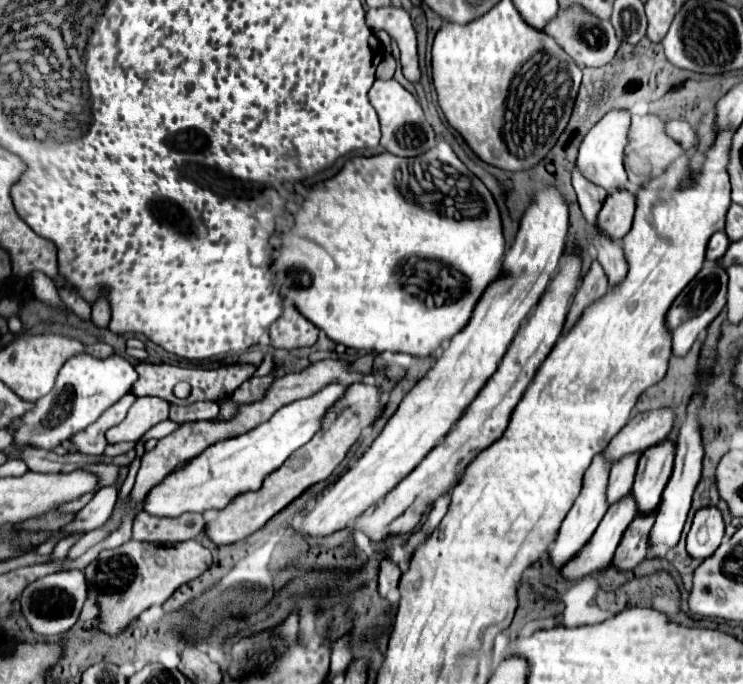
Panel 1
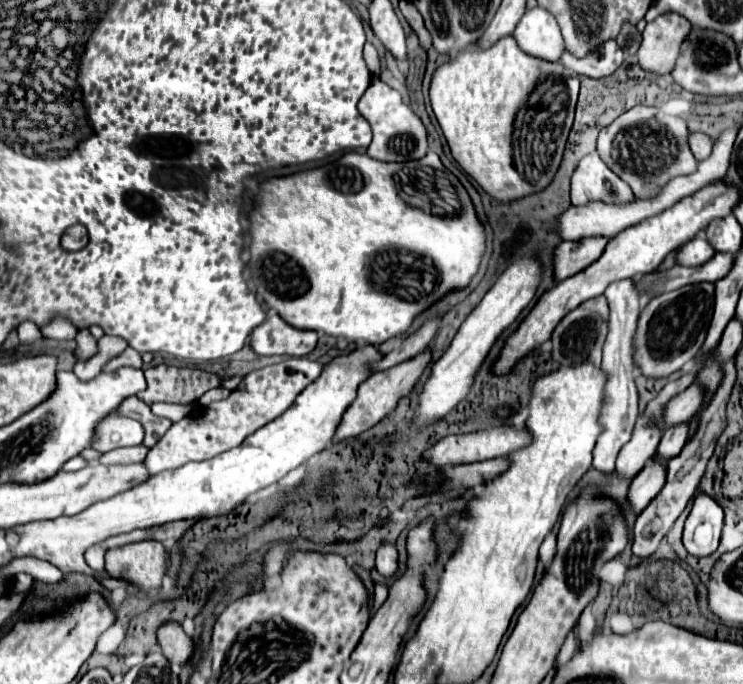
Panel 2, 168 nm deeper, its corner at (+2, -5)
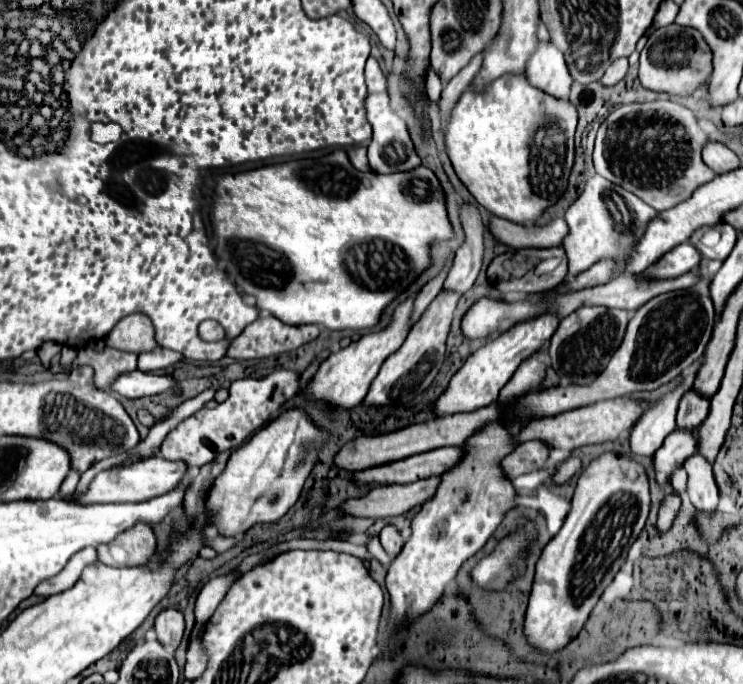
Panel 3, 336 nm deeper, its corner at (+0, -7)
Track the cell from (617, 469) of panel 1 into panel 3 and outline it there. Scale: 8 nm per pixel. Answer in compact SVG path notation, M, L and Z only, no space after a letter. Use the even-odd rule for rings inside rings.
M700 361L692 363L684 373L682 385L672 393L664 395L658 403L652 403L646 409L646 413L640 417L640 421L634 425L630 433L630 447L634 455L654 455L656 449L660 449L666 435L674 431L678 401L682 393L692 387L698 367L700 367Z

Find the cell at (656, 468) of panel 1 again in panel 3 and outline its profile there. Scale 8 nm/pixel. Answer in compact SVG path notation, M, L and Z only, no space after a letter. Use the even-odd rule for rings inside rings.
M686 391L680 399L678 405L678 415L676 415L676 427L678 429L694 429L700 427L700 423L708 417L708 407L710 399L700 395L698 391Z

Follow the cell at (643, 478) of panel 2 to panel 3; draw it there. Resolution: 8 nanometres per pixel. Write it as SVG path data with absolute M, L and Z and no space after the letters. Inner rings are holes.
M674 429L662 443L662 447L654 455L654 467L656 471L666 471L668 475L672 473L674 467L680 467L684 459L694 455L698 449L696 443L696 431L688 429Z

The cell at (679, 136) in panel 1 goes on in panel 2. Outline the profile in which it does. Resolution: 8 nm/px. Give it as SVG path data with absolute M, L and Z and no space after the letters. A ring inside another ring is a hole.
M690 133L688 145L690 145L690 149L692 149L692 153L694 153L694 157L698 161L708 157L710 151L712 151L712 139L708 135L704 135L704 133Z

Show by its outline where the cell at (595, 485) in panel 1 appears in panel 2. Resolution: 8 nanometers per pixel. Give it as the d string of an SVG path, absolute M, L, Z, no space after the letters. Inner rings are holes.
M622 279L614 281L606 287L604 291L610 307L610 317L608 317L608 335L606 337L603 354L602 369L608 375L606 383L606 405L602 407L602 425L606 427L602 437L598 437L598 443L594 447L594 463L592 467L602 473L610 475L614 473L614 461L620 453L620 449L630 441L636 419L638 419L638 393L636 393L636 367L632 359L632 345L634 345L634 333L636 333L636 323L638 315L642 311L642 301L640 293L636 291L636 281L634 279Z

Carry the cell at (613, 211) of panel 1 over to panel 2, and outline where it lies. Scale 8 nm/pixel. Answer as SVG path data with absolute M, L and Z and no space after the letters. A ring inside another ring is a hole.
M594 235L580 241L562 241L554 255L556 279L562 281L566 277L572 277L586 269L588 265L592 265L594 261L598 261L608 241L610 239L604 235Z

